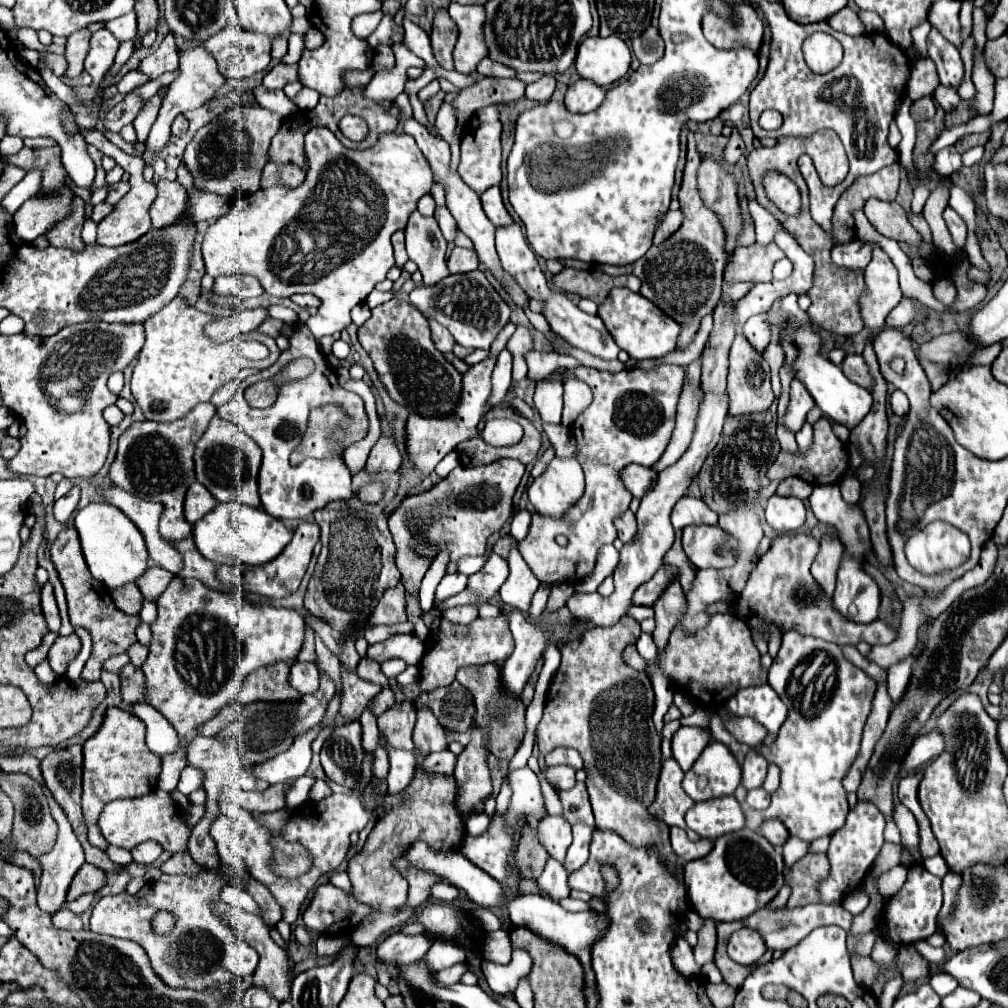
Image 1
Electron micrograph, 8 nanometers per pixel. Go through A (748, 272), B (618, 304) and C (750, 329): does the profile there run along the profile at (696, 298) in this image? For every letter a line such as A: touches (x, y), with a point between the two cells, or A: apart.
A: touches (724, 271)
B: touches (665, 313)
C: apart

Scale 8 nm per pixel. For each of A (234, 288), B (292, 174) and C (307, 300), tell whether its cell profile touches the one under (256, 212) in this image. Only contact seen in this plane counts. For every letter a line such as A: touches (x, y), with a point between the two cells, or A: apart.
A: touches (244, 273)
B: touches (287, 186)
C: touches (310, 294)

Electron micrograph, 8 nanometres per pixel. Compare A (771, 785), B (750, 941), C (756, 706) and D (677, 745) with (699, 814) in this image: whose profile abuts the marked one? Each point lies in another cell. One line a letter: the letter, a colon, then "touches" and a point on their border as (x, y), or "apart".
A: apart
B: apart
C: apart
D: apart

